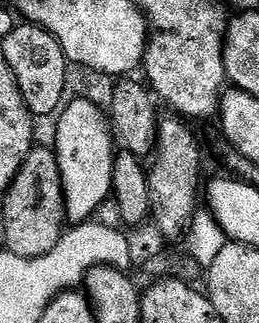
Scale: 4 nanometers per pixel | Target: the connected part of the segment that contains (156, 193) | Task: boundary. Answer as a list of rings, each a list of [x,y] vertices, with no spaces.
[[[163,117],[158,127],[158,145],[148,170],[152,218],[166,240],[181,239],[187,231],[194,211],[199,209],[198,185],[202,182],[202,154],[198,142],[181,117]]]

